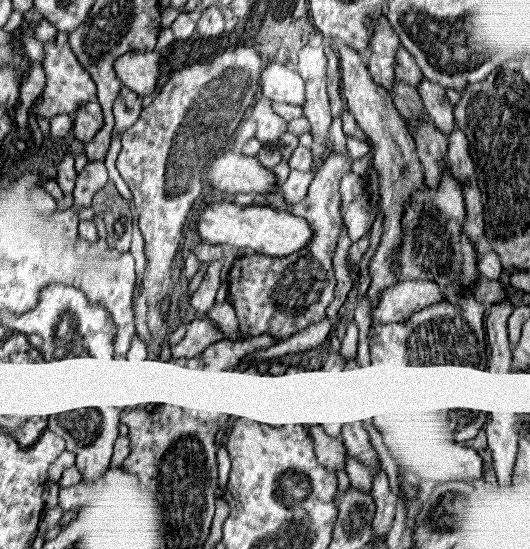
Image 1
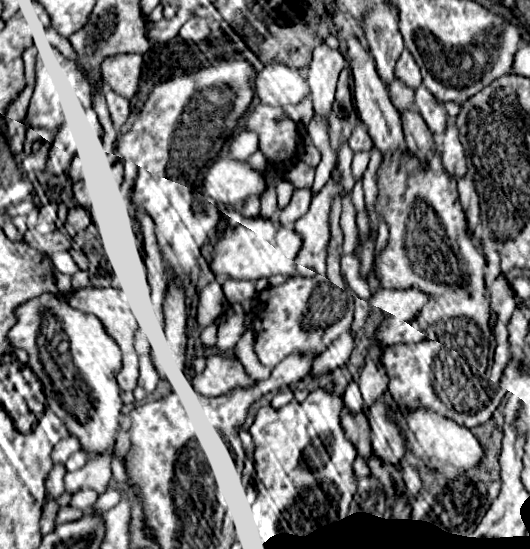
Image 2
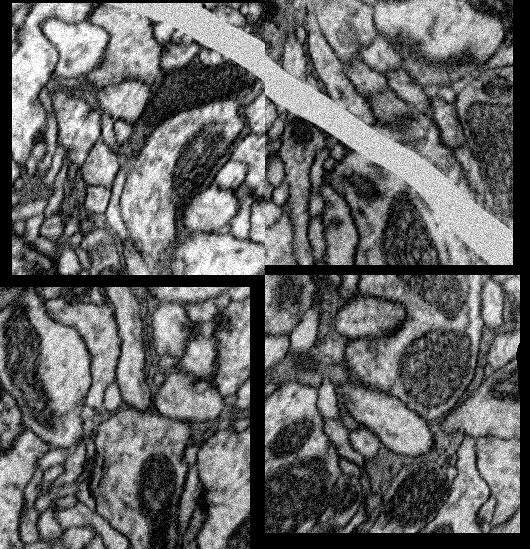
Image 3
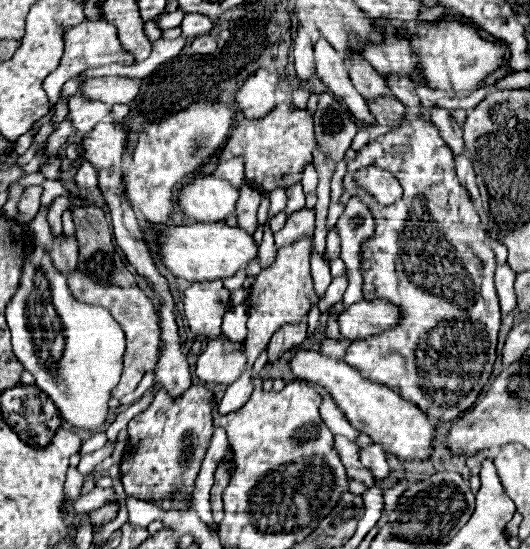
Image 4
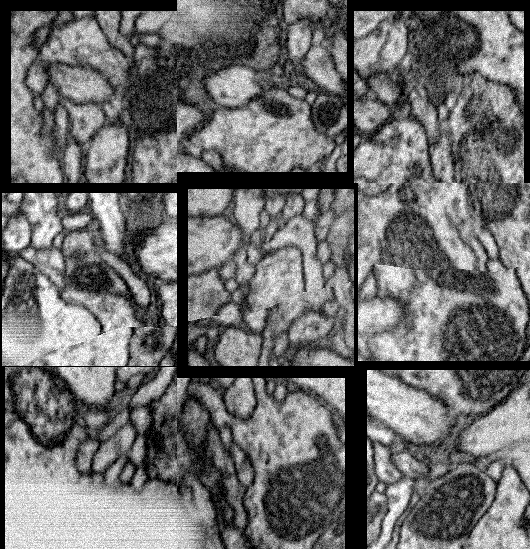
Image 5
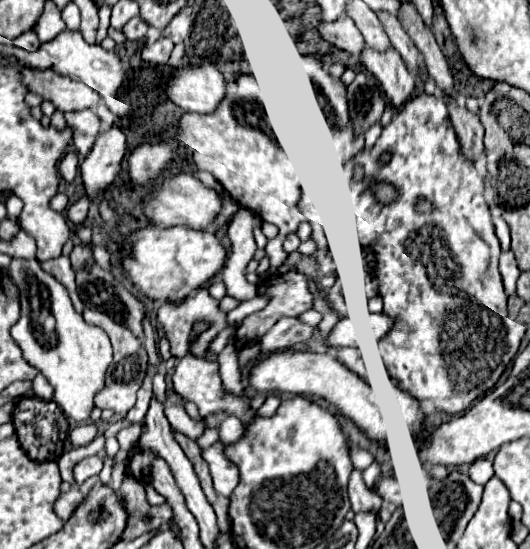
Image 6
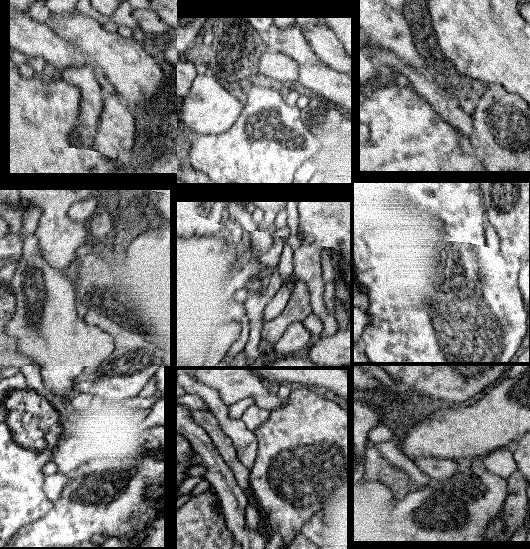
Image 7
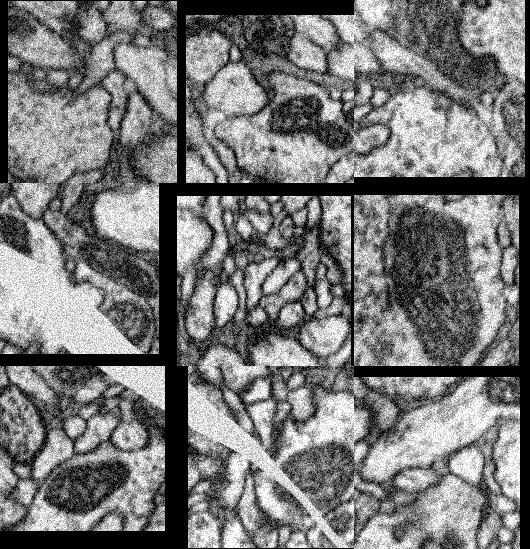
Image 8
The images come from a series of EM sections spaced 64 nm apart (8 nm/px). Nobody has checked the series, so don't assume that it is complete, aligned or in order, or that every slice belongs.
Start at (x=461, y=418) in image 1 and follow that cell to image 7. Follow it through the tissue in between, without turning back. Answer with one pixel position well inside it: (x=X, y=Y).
(x=448, y=306)

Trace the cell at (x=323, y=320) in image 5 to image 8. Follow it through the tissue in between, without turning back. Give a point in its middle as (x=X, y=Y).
(x=292, y=315)

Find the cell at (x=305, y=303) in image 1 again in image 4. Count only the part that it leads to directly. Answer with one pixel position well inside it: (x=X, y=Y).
(x=286, y=293)

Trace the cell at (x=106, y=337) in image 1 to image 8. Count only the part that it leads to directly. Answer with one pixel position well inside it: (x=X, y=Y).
(x=11, y=305)

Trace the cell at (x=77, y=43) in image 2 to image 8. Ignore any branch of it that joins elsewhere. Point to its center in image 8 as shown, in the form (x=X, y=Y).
(x=122, y=16)

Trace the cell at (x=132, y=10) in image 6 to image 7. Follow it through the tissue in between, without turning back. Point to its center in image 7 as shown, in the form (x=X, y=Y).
(x=139, y=1)

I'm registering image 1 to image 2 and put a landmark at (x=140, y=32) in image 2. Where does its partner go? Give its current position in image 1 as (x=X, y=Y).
(x=151, y=30)

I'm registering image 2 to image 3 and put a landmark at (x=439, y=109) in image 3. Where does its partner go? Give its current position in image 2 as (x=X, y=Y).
(x=446, y=121)

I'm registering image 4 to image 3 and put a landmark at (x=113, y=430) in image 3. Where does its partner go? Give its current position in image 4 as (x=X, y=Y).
(x=147, y=408)

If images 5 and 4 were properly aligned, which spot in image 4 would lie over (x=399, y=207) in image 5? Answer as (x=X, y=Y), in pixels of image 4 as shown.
(x=411, y=217)

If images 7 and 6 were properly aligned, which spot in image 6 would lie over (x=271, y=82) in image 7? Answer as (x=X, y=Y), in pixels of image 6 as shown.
(x=318, y=43)

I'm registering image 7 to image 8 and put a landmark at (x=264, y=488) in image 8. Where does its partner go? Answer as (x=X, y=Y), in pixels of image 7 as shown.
(x=262, y=473)

